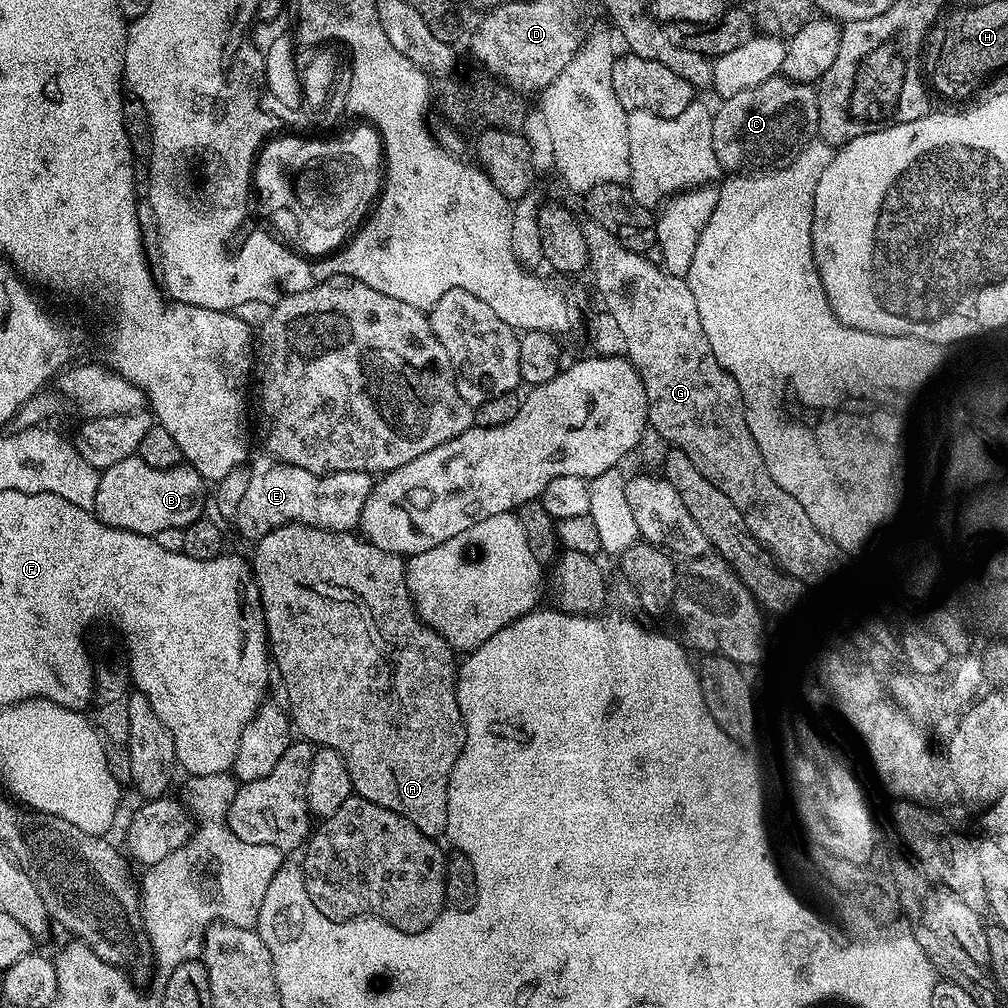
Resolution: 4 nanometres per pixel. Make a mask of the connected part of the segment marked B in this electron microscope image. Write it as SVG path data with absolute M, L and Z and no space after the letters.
M137 454L100 472L94 511L103 524L155 537L167 528L185 529L205 515L204 487L204 477L191 466L155 468Z

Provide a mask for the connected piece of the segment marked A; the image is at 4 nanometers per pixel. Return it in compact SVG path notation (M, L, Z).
M287 524L281 528L270 530L261 540L255 541L256 553L250 557L252 575L260 591L260 604L264 608L264 624L268 627L268 646L270 660L280 671L280 680L284 683L284 692L288 695L287 711L291 723L301 737L313 746L334 750L344 759L346 770L352 779L353 793L378 806L386 806L386 810L394 810L394 814L402 814L422 834L440 838L447 833L446 802L448 801L448 783L454 762L458 762L458 754L462 754L462 746L466 738L464 719L456 697L456 681L458 679L458 660L455 660L453 648L438 635L434 628L425 624L416 613L412 603L412 595L408 589L408 570L405 557L378 550L363 538L356 540L357 533L327 532L324 528L315 528L305 524Z

